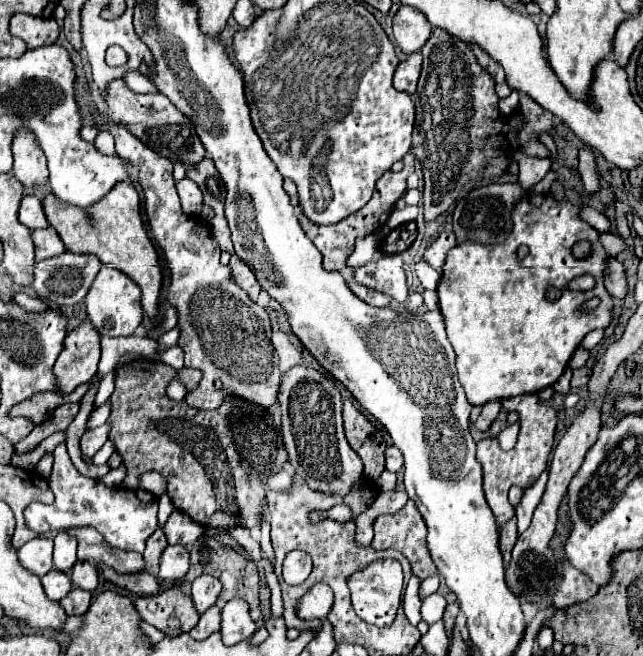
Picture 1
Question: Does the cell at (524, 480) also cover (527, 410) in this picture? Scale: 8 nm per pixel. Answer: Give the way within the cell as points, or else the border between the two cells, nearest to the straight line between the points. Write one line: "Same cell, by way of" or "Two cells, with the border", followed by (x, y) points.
Same cell, by way of (532, 453)

